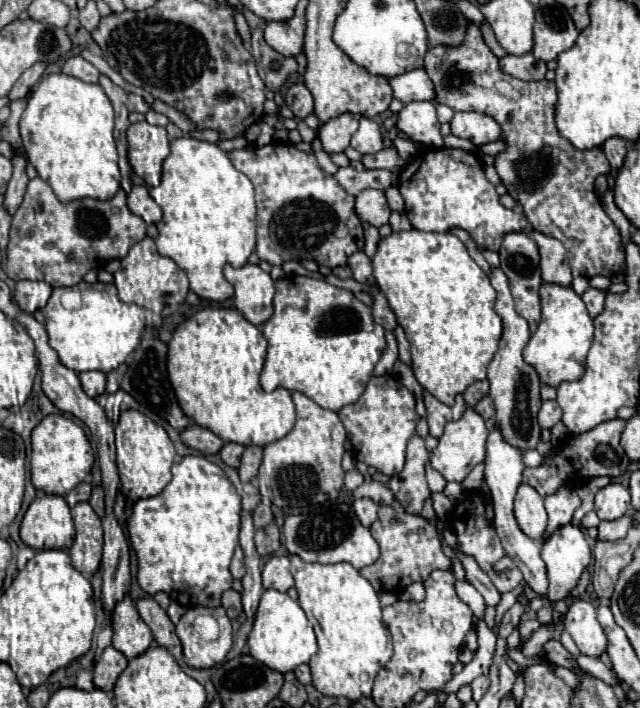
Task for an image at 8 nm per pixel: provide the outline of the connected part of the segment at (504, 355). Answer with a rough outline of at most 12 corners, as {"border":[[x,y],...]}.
{"border":[[490,269],[504,333],[488,367],[496,427],[520,451],[540,443],[540,379],[522,359],[528,323]]}

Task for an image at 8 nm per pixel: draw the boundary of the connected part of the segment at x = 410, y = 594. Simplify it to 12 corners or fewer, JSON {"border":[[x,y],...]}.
{"border":[[412,583],[402,591],[400,599],[424,599],[424,585]]}

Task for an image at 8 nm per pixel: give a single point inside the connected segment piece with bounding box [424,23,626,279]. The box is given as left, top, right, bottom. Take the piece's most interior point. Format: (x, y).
(553, 181)

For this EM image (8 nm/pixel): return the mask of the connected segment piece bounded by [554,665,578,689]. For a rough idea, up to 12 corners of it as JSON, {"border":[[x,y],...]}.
{"border":[[554,667],[556,673],[568,687],[578,687],[578,677],[570,669]]}

